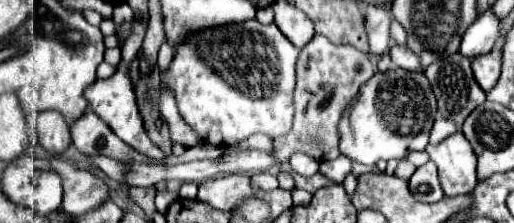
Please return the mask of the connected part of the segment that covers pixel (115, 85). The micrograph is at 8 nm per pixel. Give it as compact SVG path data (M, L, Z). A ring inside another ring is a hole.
M136 19L136 25L134 25L134 31L132 35L128 37L128 41L122 45L122 61L116 69L116 73L110 77L110 79L100 79L100 81L94 81L88 91L84 91L84 97L88 99L90 103L90 109L108 123L108 127L124 141L128 143L134 151L146 155L146 157L152 157L152 159L164 159L164 153L148 139L146 131L144 131L144 125L142 125L142 115L138 111L138 103L136 103L136 95L134 95L134 85L132 85L132 79L130 79L130 65L132 61L136 59L138 55L138 49L142 45L142 39L144 39L144 33L146 33L146 27L138 23Z

